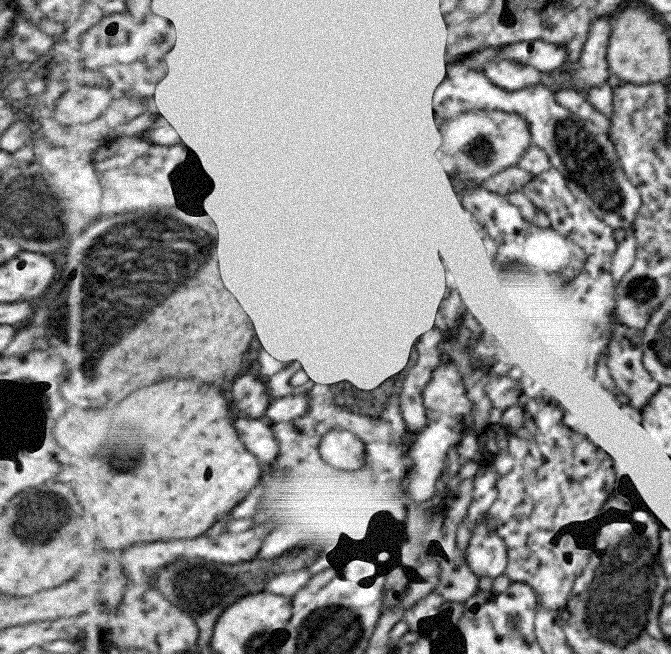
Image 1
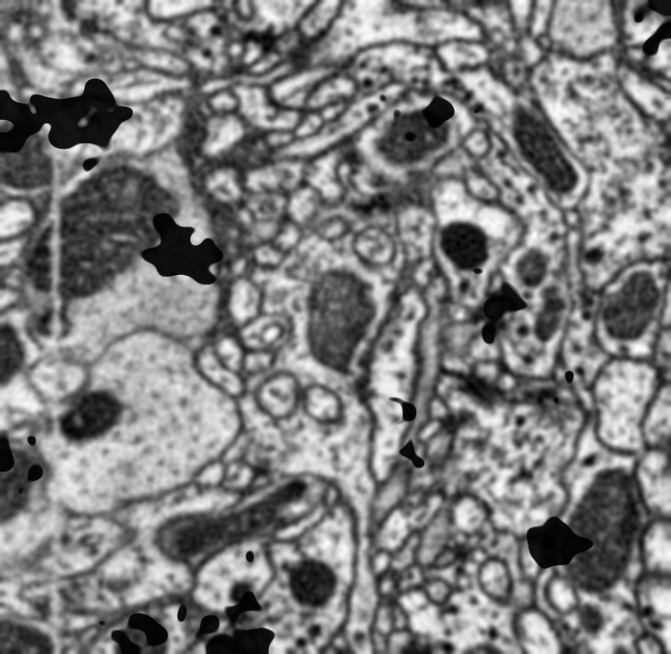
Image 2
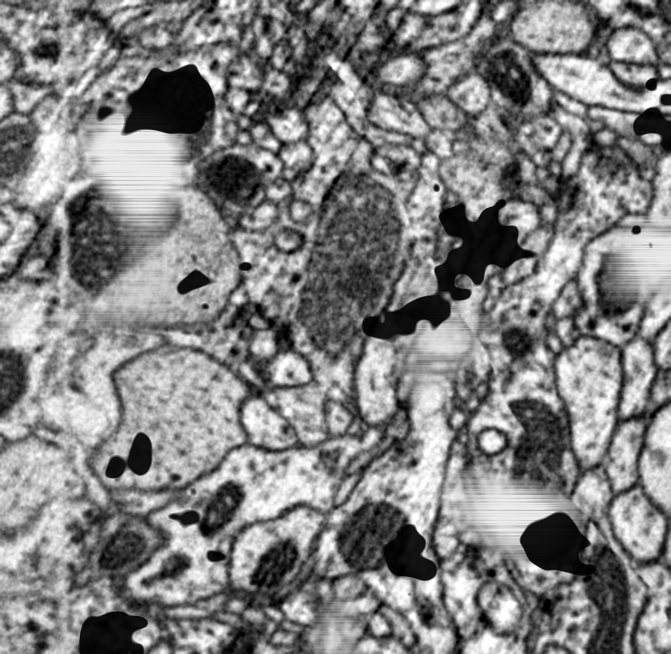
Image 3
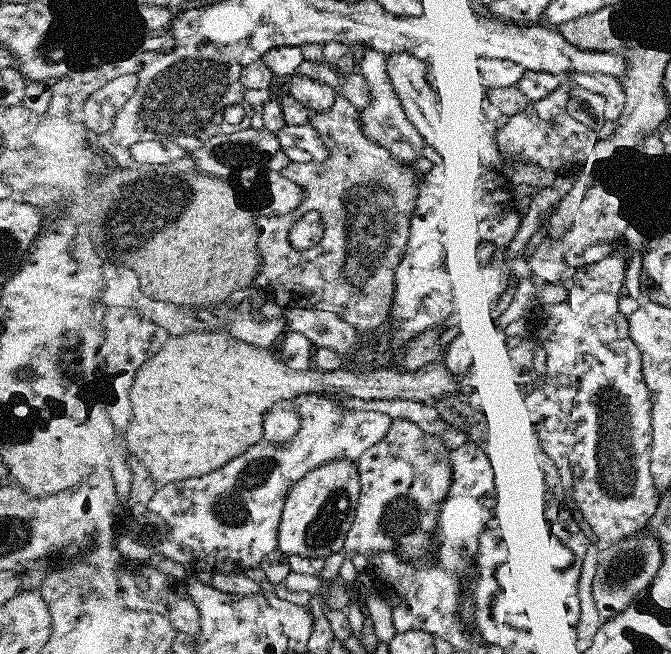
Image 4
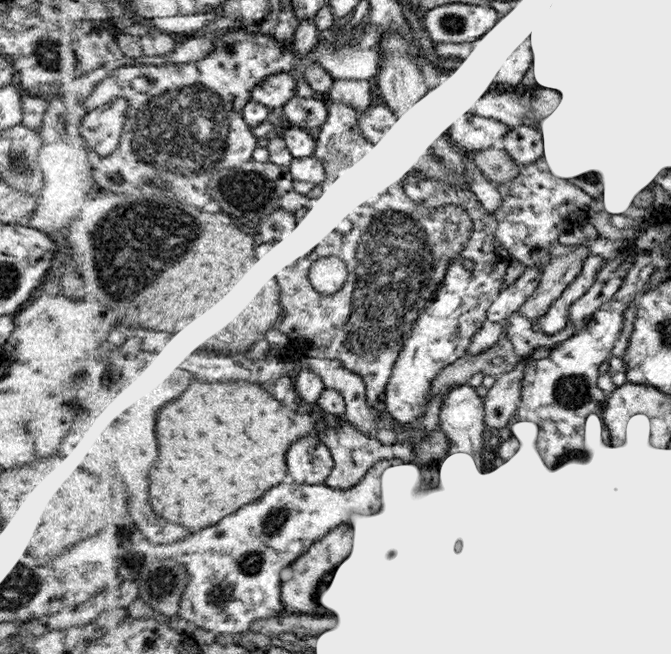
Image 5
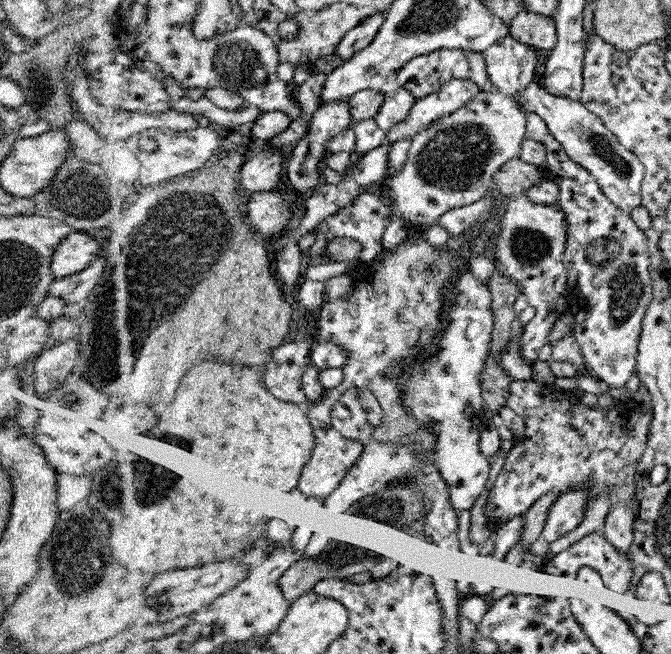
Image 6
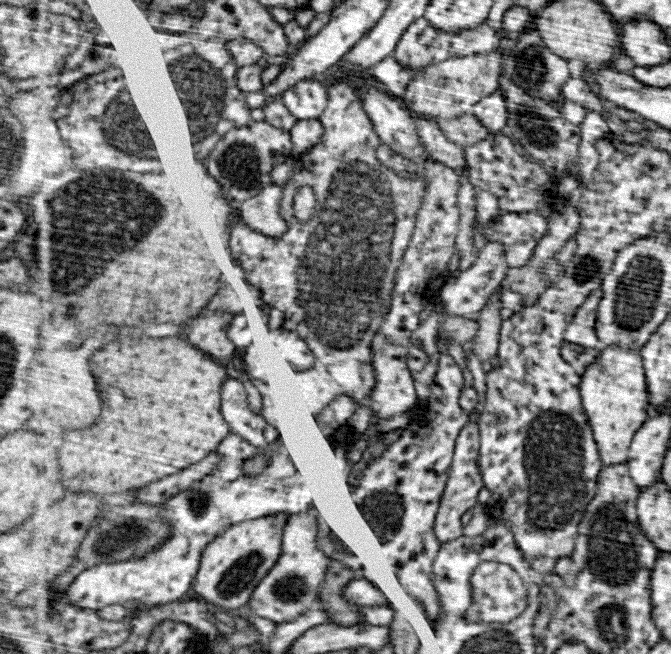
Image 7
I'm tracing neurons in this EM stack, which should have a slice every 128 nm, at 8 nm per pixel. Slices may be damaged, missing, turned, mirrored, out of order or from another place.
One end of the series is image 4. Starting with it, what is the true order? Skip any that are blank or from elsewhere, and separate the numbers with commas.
4, 5, 3, 7, 1, 2, 6

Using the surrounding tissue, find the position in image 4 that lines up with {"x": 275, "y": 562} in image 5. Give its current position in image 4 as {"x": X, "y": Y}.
{"x": 263, "y": 516}

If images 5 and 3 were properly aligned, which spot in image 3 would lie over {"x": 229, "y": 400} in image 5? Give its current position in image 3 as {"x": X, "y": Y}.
{"x": 185, "y": 363}

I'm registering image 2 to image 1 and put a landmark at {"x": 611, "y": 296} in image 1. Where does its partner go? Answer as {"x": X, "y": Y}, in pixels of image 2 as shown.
{"x": 558, "y": 266}

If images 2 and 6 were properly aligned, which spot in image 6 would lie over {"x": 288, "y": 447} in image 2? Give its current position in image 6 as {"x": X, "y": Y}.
{"x": 367, "y": 464}

